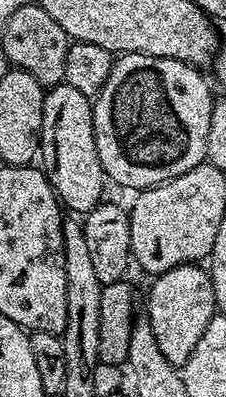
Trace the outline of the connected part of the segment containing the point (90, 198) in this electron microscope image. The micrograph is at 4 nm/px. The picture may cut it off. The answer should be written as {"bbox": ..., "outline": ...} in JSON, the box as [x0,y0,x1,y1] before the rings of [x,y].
{"bbox":[40,84,107,216],"outline":[[[65,84],[46,90],[42,109],[40,166],[54,189],[54,195],[67,211],[85,216],[103,201],[102,182],[107,181],[107,176],[96,152],[94,107],[84,92],[76,92],[76,88]]]}

